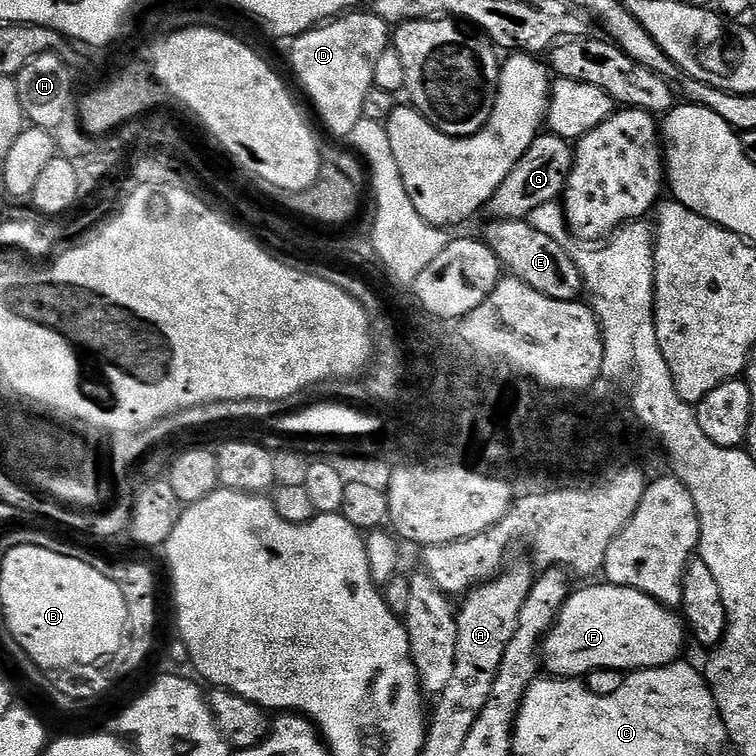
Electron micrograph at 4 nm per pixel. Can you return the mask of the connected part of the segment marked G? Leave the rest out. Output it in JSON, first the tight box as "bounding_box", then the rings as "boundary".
{"bounding_box":[486,134,574,220],"boundary":[[[541,134],[528,147],[526,154],[518,158],[514,170],[506,174],[506,182],[494,190],[488,199],[486,212],[492,220],[528,220],[538,206],[555,204],[563,197],[564,187],[570,178],[574,148],[560,136]]]}

